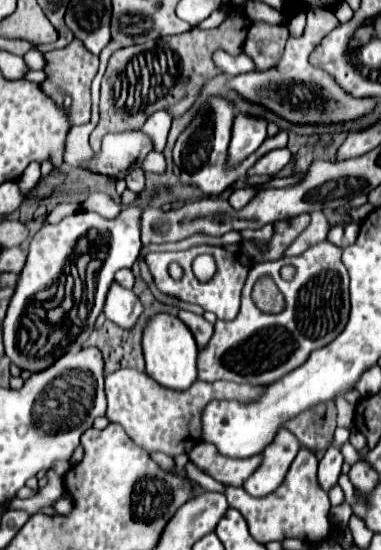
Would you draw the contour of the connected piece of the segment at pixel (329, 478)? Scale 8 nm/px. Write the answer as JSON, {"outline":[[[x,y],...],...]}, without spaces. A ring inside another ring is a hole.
{"outline":[[[330,446],[324,454],[324,458],[320,460],[320,468],[318,468],[318,480],[324,490],[330,490],[338,482],[342,464],[344,464],[344,458],[342,458],[340,450],[336,446]]]}

